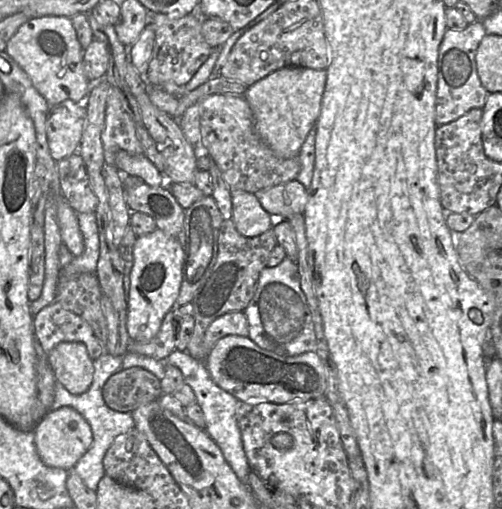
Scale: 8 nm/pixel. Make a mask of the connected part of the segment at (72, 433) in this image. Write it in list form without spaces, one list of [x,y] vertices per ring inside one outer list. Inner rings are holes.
[[[62,406],[49,411],[38,422],[34,429],[34,439],[37,453],[45,465],[69,471],[91,447],[93,434],[90,425],[78,411]]]

